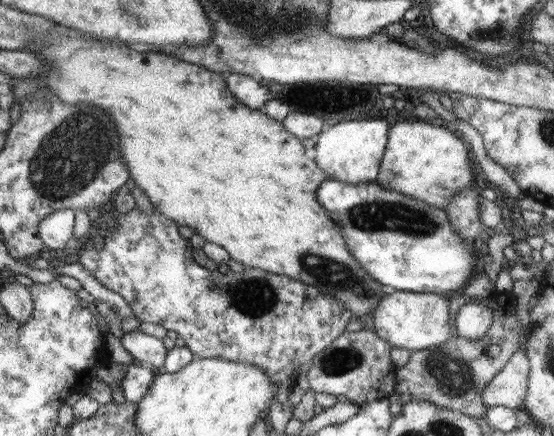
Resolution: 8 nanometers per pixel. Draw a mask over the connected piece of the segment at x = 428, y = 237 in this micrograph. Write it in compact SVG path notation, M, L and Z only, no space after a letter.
M326 179L318 186L316 199L329 212L333 221L340 224L347 248L360 263L360 267L369 277L388 289L445 295L447 291L454 291L472 279L476 258L470 250L474 250L475 244L464 241L454 231L444 209L430 207L427 203L406 197L397 191L384 189L376 181L350 185Z

